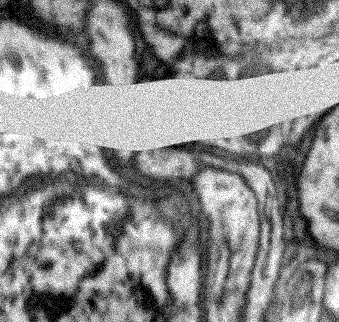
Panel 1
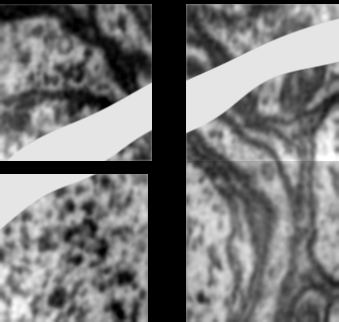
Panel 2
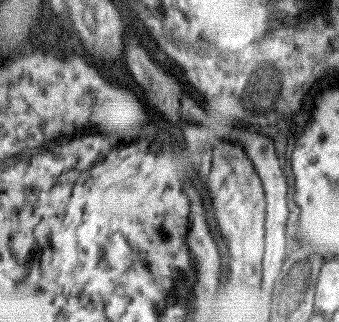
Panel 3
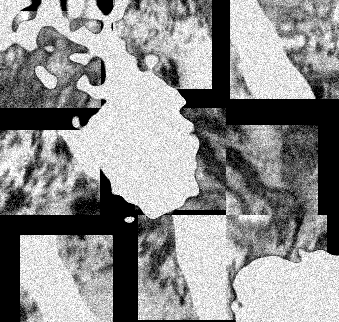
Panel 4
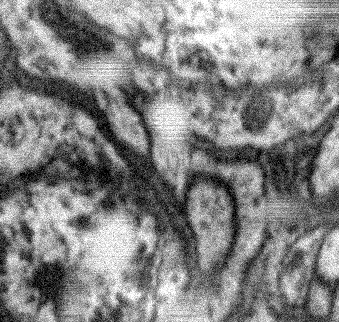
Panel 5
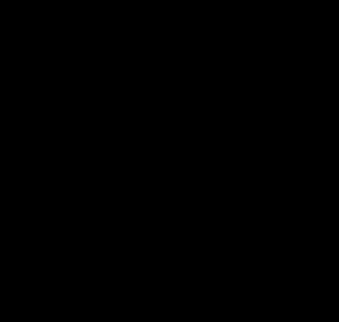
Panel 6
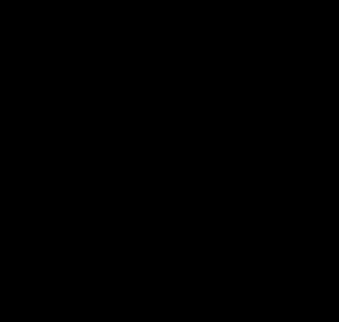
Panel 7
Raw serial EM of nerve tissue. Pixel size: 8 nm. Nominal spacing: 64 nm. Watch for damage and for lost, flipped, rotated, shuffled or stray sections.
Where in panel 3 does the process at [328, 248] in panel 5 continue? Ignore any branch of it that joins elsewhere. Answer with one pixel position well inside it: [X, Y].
[332, 286]

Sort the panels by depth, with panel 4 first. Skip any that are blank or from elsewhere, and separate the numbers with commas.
4, 2, 3, 1, 5

